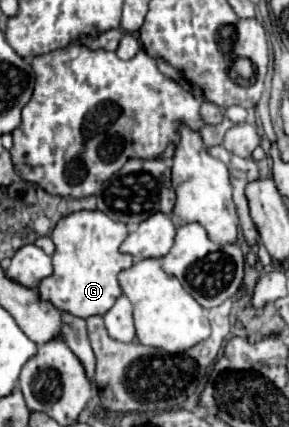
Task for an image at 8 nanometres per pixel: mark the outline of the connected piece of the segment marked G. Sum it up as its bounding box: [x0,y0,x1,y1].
[38,210,134,320]

